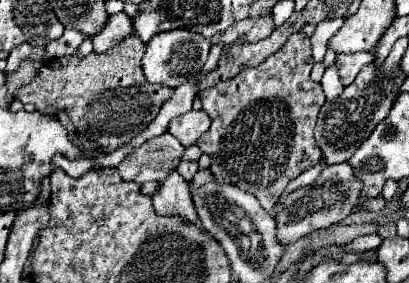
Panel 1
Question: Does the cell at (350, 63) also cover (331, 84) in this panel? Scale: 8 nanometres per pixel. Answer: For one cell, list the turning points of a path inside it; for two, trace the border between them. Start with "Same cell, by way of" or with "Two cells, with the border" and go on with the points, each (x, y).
Two cells, with the border (336, 63), (339, 78), (341, 79), (341, 82), (343, 83), (344, 87)

